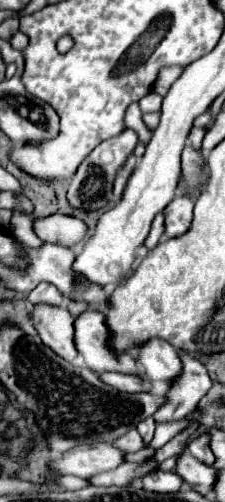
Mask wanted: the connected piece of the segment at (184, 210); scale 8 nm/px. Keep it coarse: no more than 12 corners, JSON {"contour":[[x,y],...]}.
{"contour":[[175,196],[163,210],[165,234],[183,234],[193,218],[193,200]]}

